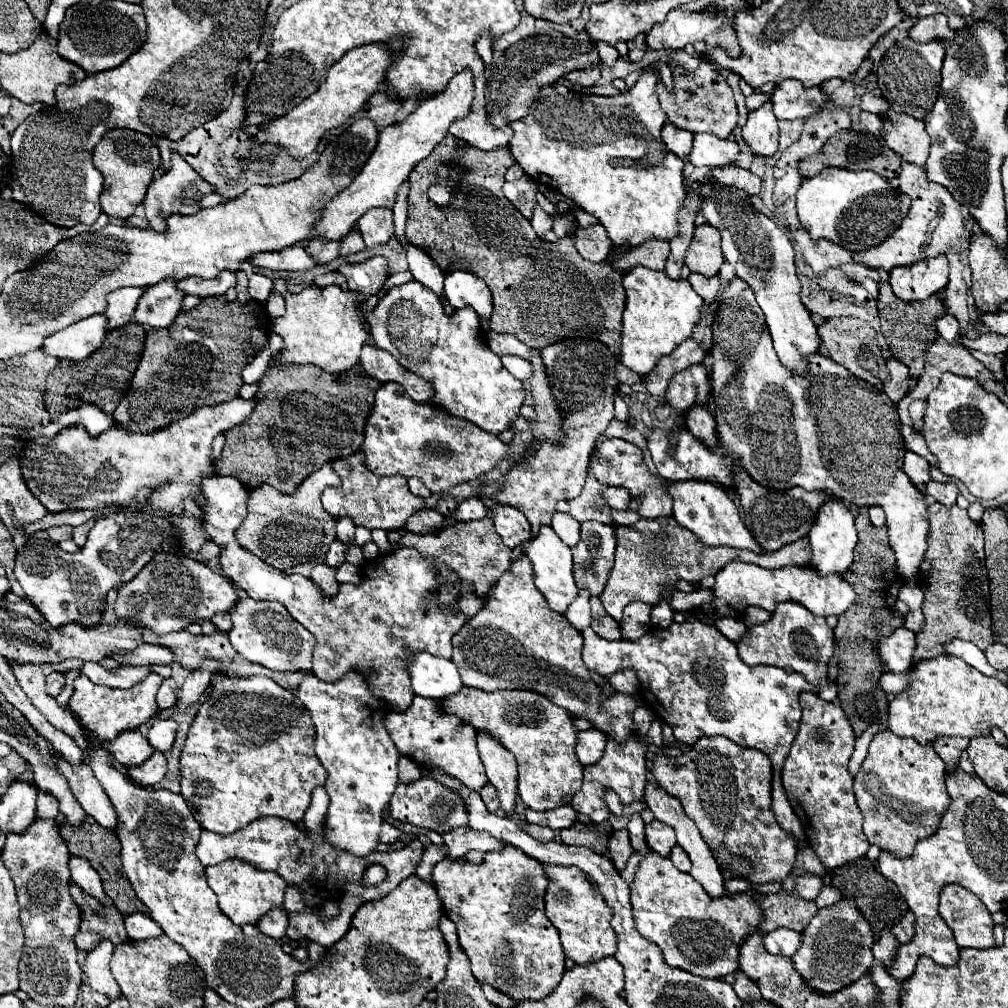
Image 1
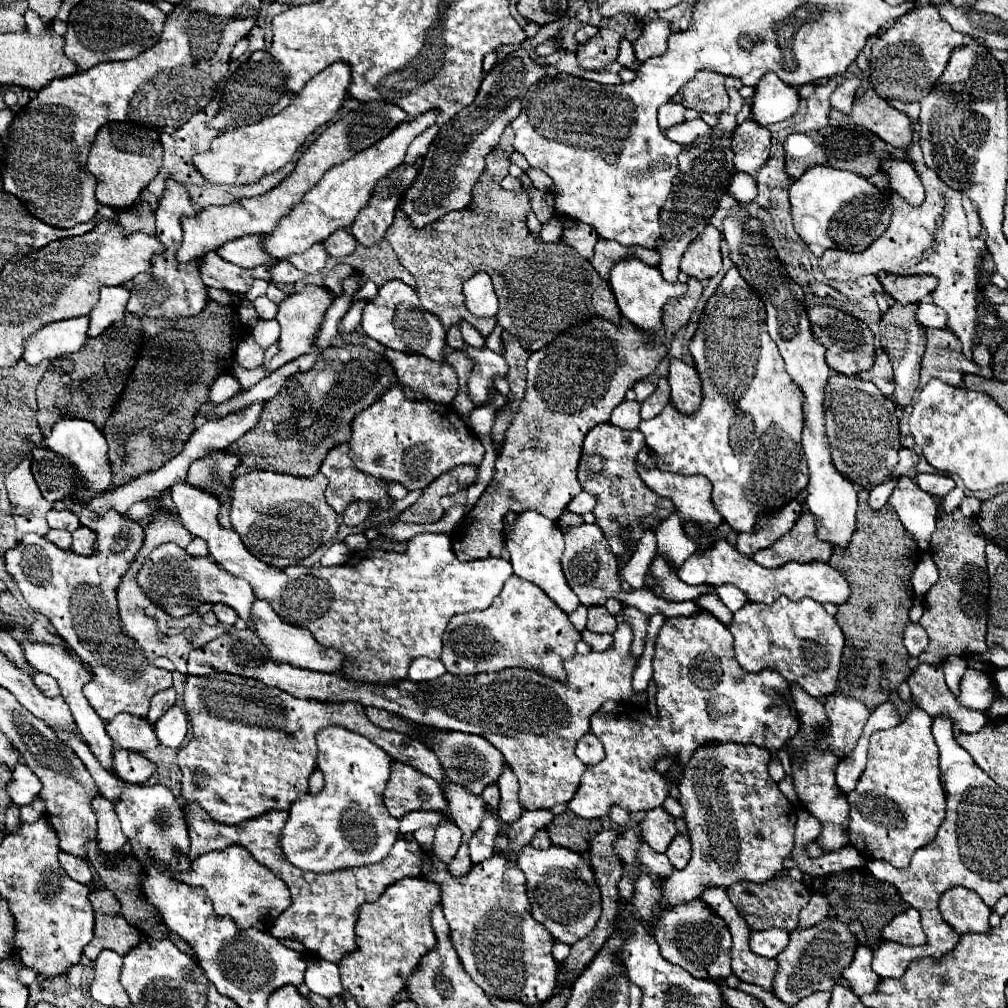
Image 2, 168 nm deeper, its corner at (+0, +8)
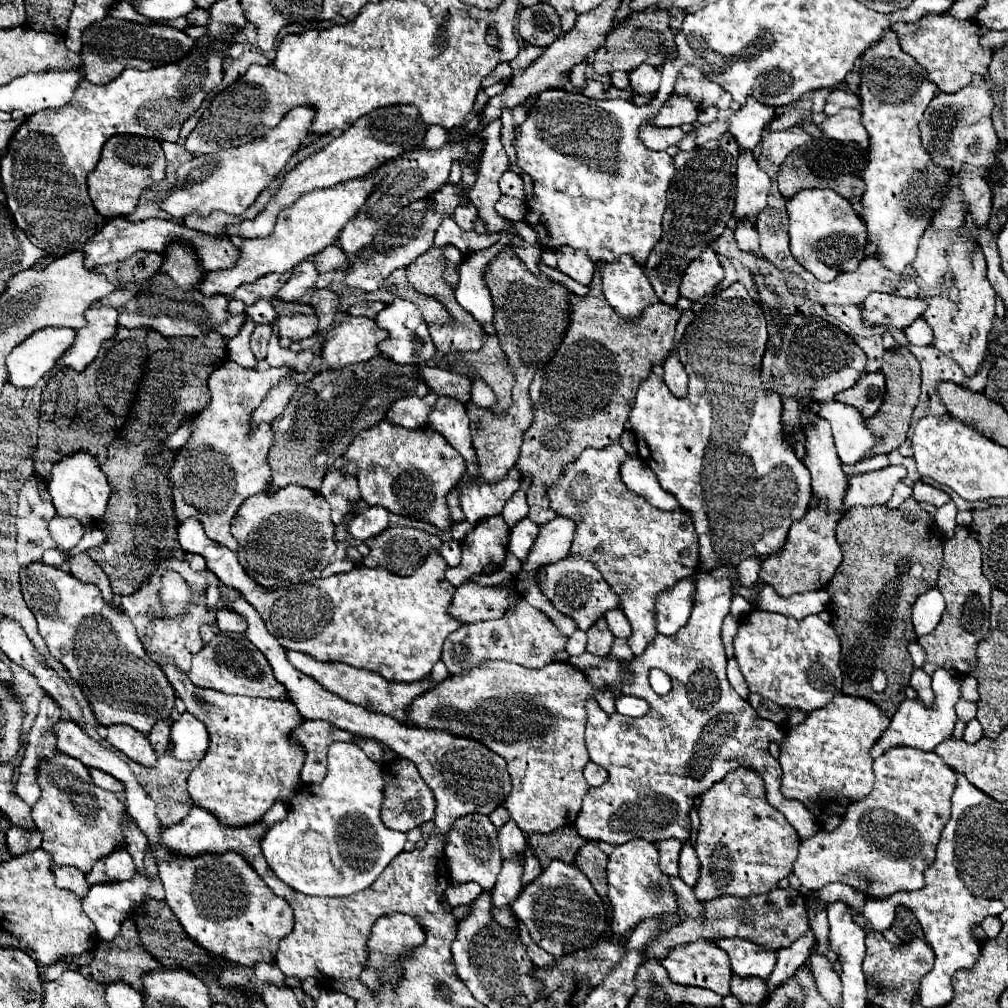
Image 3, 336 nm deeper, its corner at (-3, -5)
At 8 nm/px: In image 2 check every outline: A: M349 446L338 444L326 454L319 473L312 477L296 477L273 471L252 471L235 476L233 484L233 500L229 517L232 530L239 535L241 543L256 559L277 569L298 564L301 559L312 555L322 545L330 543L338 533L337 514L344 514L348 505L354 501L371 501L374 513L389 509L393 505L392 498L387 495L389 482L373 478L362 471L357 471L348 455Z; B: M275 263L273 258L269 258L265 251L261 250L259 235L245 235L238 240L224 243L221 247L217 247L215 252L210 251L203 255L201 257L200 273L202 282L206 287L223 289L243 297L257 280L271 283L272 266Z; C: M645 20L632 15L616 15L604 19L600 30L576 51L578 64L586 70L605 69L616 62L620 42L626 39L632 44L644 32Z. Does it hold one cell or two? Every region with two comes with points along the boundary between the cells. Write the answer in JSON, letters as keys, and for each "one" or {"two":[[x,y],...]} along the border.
{"A":{"two":[[319,473],[321,472],[327,479],[324,498],[336,514]]},"B":{"two":[[214,252],[225,260],[247,267],[262,263],[268,263],[271,266]]},"C":"one"}

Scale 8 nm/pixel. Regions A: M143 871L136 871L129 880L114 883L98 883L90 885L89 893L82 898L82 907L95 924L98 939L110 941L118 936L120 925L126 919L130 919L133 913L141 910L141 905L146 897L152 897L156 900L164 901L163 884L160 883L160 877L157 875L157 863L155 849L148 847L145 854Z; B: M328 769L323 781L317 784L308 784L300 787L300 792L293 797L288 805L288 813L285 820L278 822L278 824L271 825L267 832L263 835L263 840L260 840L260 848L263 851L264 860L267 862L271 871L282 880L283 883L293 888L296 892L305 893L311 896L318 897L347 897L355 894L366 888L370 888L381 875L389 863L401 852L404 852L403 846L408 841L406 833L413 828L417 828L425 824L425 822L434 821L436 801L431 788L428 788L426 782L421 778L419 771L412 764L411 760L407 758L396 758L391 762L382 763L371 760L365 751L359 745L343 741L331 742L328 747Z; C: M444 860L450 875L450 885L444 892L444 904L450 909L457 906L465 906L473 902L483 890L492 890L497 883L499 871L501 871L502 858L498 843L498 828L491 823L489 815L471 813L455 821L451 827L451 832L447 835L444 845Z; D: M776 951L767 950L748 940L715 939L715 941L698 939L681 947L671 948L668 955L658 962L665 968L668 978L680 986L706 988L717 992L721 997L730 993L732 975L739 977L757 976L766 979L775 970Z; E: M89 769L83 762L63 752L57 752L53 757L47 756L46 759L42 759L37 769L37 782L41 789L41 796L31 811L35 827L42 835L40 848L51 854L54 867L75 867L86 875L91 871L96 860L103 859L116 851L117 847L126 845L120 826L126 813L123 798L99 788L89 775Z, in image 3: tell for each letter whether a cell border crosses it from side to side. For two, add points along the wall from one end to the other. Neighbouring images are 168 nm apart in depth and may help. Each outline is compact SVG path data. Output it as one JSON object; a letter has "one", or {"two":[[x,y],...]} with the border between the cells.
{"A":"one","B":{"two":[[382,765],[383,800],[380,807],[380,819],[390,829],[396,829],[405,833]]},"C":{"two":[[451,880],[456,882],[472,880],[483,889]]},"D":{"two":[[713,941],[726,953],[732,974]]},"E":"one"}

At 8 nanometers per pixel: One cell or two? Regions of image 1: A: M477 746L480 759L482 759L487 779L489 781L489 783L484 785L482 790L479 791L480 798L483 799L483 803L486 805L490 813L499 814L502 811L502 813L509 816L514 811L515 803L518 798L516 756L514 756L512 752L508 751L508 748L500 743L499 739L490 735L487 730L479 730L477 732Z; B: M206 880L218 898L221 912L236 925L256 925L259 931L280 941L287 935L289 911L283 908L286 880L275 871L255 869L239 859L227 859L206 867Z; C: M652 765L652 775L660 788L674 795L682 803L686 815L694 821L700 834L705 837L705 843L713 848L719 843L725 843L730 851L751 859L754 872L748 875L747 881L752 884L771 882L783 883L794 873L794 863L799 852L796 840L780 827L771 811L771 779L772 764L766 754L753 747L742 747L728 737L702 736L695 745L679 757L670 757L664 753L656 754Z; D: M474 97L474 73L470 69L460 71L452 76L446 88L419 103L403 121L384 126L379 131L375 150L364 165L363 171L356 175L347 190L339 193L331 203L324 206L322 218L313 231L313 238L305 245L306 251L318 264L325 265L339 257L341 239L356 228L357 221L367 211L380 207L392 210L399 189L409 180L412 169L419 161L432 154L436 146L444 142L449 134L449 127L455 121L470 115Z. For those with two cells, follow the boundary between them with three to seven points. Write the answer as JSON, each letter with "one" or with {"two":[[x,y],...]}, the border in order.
{"A":{"two":[[489,783],[497,792],[497,799],[501,810]]},"B":{"two":[[282,907],[273,906],[254,923]]},"C":"one","D":{"two":[[313,238],[323,237],[340,240]]}}

